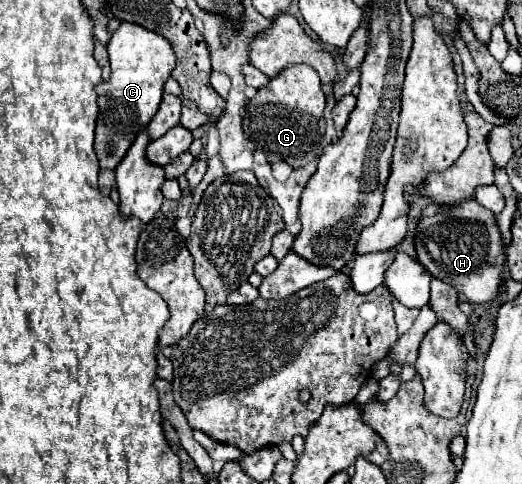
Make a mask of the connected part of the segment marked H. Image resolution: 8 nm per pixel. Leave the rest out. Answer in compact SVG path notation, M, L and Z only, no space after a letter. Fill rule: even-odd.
M465 200L455 208L427 204L415 232L415 254L433 278L451 284L467 302L491 302L503 284L505 250L495 224L495 214L483 210L475 200Z

